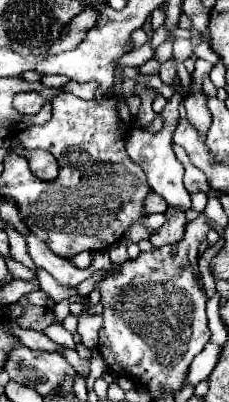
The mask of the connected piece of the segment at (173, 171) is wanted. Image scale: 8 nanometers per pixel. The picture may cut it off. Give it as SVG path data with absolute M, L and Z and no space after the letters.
M171 83L171 87L175 89L175 93L173 93L173 97L167 101L165 109L161 111L163 129L161 129L159 133L149 133L149 131L145 131L145 129L135 127L135 129L129 133L129 137L127 137L125 149L127 149L129 157L131 157L133 161L137 161L137 163L143 167L143 171L145 171L145 175L147 175L147 179L149 179L149 185L151 185L151 189L153 189L155 193L159 193L159 195L169 203L169 206L190 210L192 208L192 202L190 194L187 193L185 185L183 185L183 165L177 161L177 157L175 157L175 153L173 153L173 131L175 131L175 127L177 127L177 123L179 123L179 111L177 111L177 107L181 105L183 97L181 97L181 93L177 91L175 83Z

